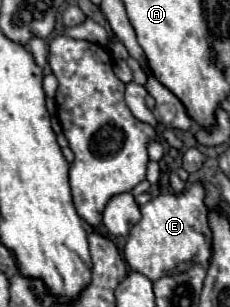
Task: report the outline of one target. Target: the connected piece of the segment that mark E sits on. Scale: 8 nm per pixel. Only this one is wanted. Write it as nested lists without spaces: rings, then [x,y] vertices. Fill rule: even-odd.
[[[191,184],[185,192],[181,194],[159,194],[157,198],[149,200],[147,204],[141,206],[141,222],[137,222],[127,238],[125,244],[125,260],[131,266],[131,270],[145,274],[147,278],[151,278],[153,282],[159,280],[165,274],[173,274],[177,272],[177,268],[181,268],[183,264],[190,262],[191,264],[207,265],[212,255],[211,246],[211,230],[208,225],[209,209],[205,202],[205,190],[201,184]]]

